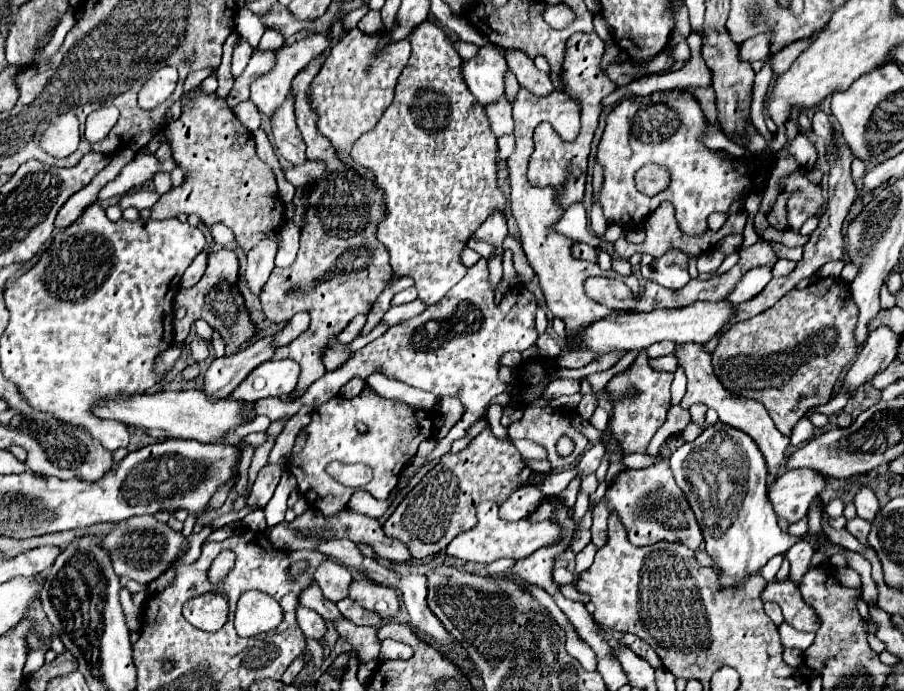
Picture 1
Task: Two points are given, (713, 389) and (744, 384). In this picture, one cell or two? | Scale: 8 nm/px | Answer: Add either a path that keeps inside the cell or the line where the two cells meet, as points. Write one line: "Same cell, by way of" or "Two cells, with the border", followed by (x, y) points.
Two cells, with the border (711, 355), (713, 370), (721, 384), (729, 392), (737, 396), (744, 396), (745, 398), (752, 398), (761, 402), (777, 428)

